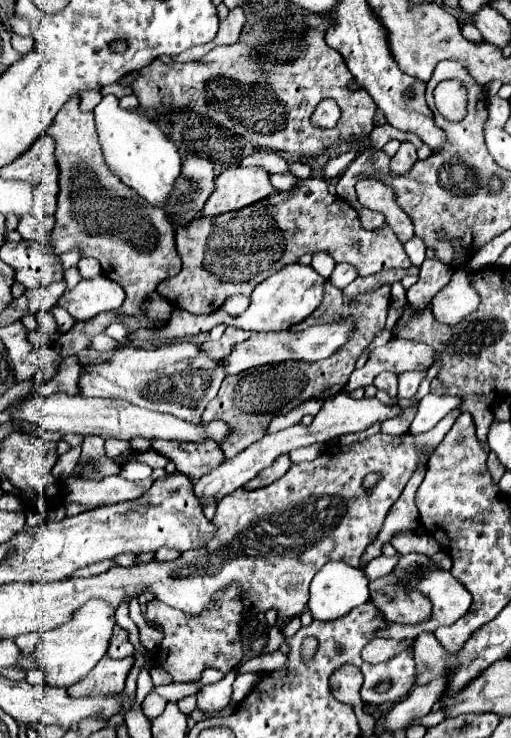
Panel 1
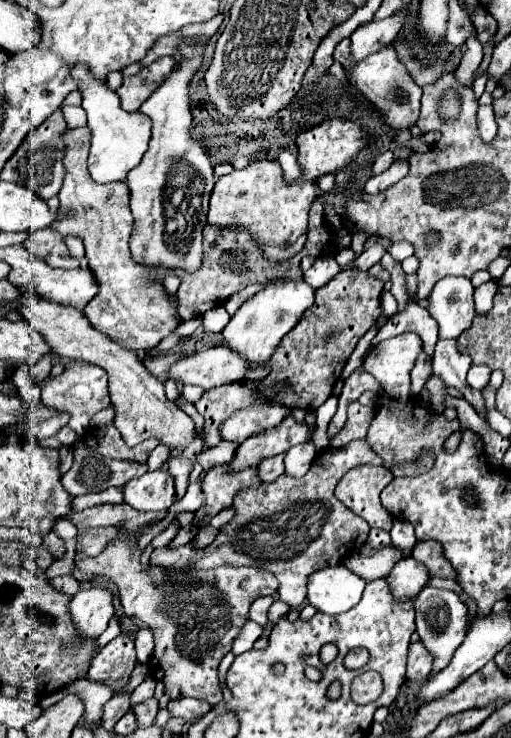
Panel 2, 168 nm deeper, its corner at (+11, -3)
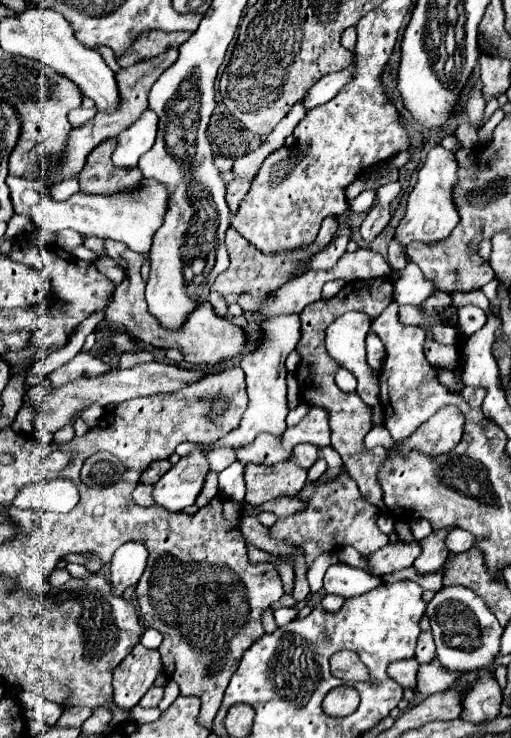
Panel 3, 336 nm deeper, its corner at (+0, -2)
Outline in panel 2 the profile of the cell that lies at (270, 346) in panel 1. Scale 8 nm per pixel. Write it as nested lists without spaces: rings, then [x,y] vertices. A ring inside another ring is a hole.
[[[215,346],[177,362],[169,370],[169,378],[173,382],[179,380],[183,384],[197,384],[209,390],[243,380],[247,370],[249,362],[245,362],[241,354],[227,346]]]

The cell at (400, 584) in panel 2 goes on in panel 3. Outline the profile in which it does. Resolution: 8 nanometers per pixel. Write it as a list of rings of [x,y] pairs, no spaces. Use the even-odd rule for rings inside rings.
[[[448,527],[448,529],[442,529],[440,533],[430,533],[428,537],[424,537],[420,541],[420,547],[422,547],[422,553],[420,557],[414,561],[414,569],[420,571],[420,573],[430,573],[430,571],[438,571],[446,559],[448,559],[448,547],[444,545],[444,539],[446,535],[452,531],[454,527]]]

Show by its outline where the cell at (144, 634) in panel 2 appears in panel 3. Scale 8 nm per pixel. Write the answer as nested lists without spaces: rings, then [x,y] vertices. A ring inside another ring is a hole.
[[[144,629],[142,637],[140,637],[140,643],[144,647],[150,647],[150,649],[156,649],[160,643],[162,643],[162,637],[160,637],[160,631],[156,629]]]

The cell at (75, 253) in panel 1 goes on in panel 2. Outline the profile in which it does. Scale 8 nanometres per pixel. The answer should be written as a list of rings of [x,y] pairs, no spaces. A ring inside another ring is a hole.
[[[67,236],[67,238],[65,238],[65,244],[67,244],[67,248],[69,248],[69,254],[71,254],[73,258],[81,260],[81,258],[85,256],[85,252],[83,252],[83,242],[81,242],[81,238],[77,238],[77,236]]]

